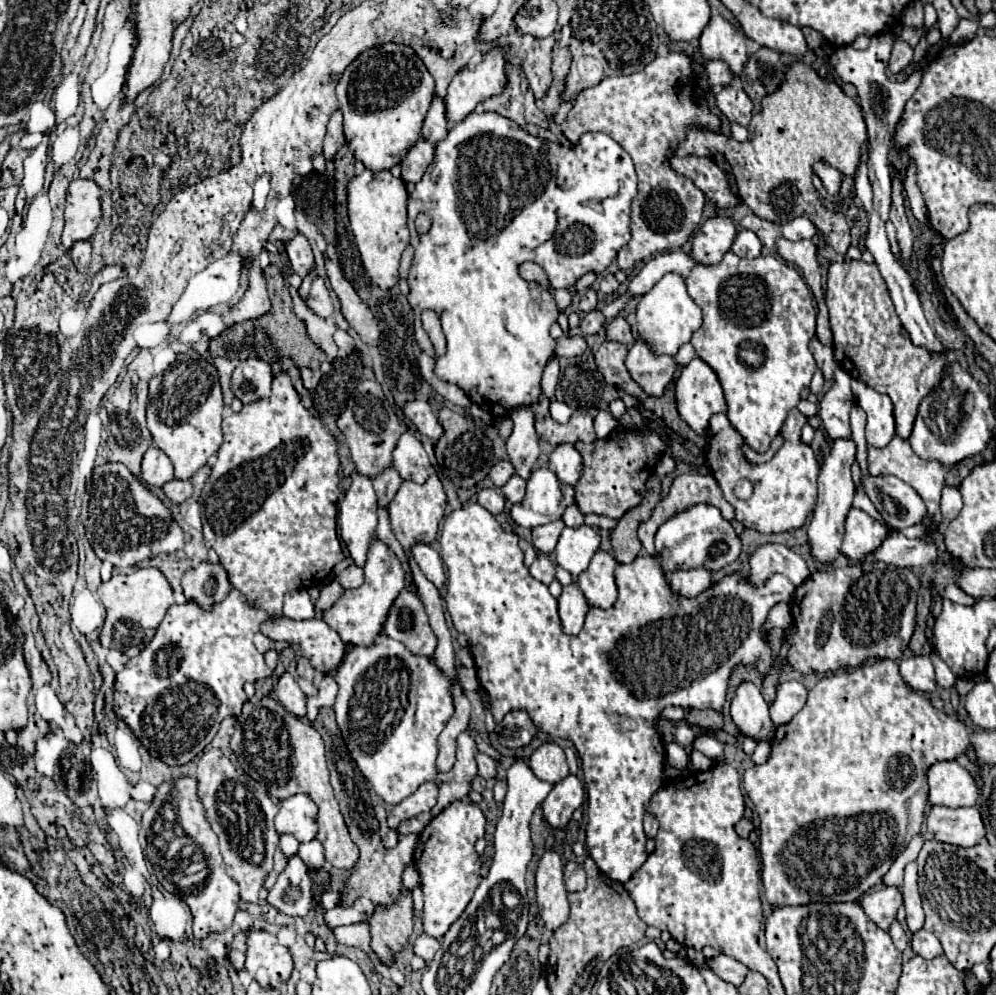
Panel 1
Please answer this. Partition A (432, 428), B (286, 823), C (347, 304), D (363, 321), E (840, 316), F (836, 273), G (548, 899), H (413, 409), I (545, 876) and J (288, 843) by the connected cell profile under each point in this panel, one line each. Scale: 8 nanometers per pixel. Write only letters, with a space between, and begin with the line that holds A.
A H
B
C D
E F
G I
J

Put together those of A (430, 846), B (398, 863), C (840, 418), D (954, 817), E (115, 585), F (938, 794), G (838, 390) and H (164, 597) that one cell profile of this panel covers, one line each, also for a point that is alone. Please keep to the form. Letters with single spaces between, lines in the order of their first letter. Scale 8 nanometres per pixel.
A
B
C G
D
E H
F

